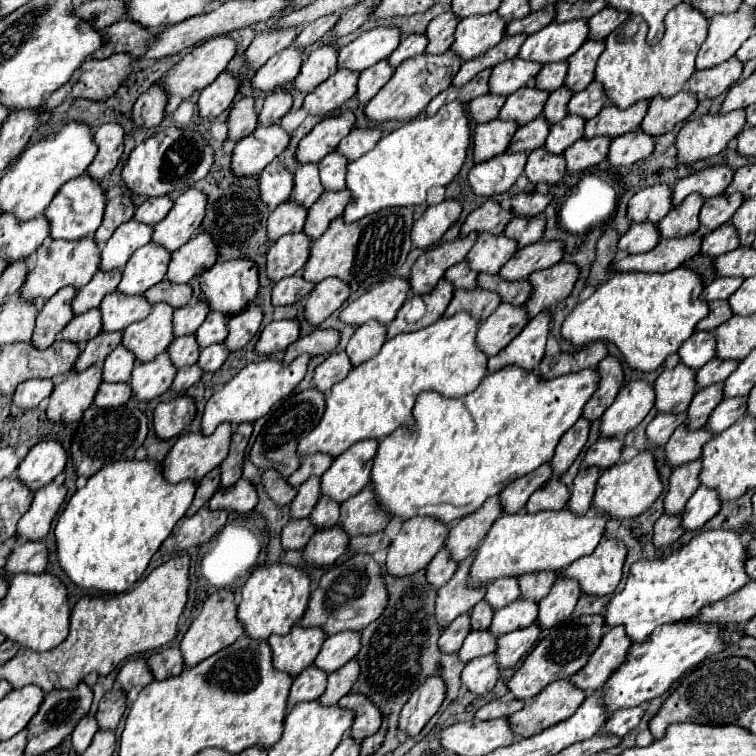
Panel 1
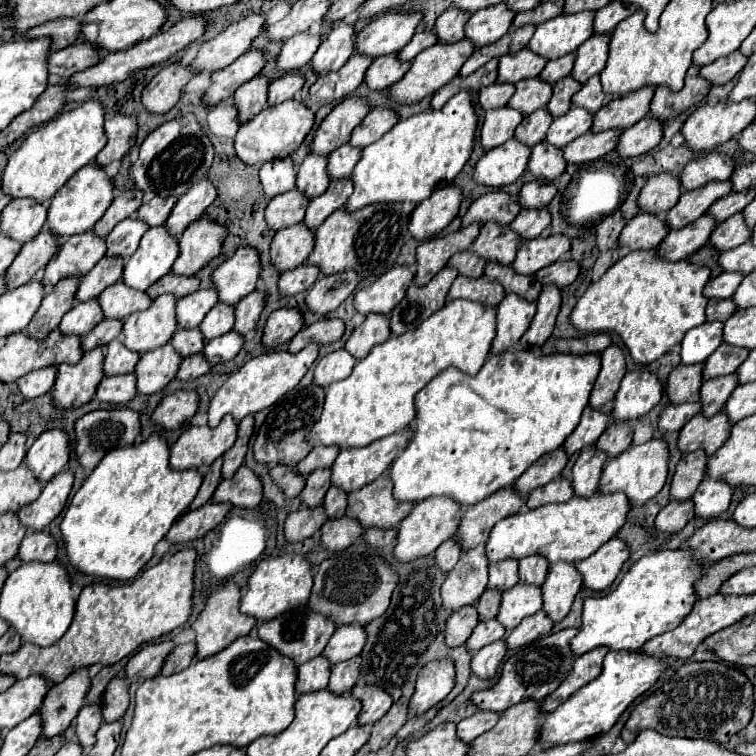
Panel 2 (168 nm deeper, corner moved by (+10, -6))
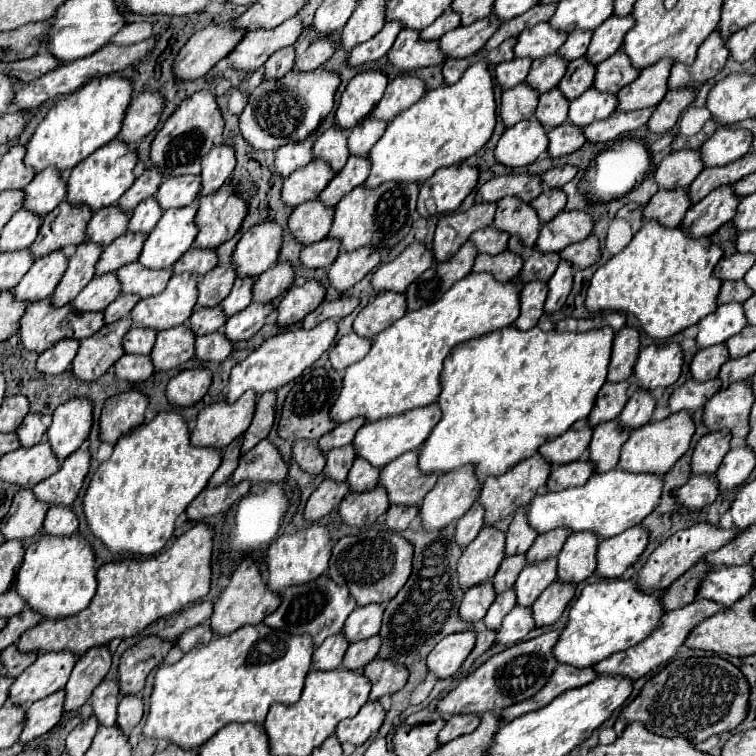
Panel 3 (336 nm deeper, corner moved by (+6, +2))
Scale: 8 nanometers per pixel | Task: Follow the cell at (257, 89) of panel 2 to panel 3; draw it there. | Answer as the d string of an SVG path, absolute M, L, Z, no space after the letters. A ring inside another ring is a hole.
M285 46L277 52L273 52L273 56L269 56L269 60L265 62L265 78L267 80L275 80L275 78L283 78L285 72L289 72L295 64L295 48L293 46Z

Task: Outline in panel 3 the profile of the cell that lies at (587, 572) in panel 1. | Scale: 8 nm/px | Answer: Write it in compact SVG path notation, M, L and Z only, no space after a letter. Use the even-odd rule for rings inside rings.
M637 524L635 528L627 528L625 532L609 540L601 540L597 552L597 572L603 578L621 576L631 564L637 562L647 542L649 542L649 532L645 532L641 524Z

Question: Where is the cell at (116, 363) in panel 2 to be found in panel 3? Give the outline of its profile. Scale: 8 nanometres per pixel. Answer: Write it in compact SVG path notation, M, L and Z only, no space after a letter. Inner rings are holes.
M131 328L123 340L127 354L149 354L155 344L155 332L153 328Z

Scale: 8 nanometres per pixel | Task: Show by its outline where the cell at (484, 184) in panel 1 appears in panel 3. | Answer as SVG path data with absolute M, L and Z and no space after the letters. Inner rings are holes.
M523 120L513 128L507 128L495 148L495 158L511 168L527 166L547 150L547 132L541 122Z

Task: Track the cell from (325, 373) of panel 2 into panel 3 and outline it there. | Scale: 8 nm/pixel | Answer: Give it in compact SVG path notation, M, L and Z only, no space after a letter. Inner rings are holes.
M355 332L343 336L335 348L329 352L329 360L331 366L337 370L345 370L349 368L353 362L359 362L371 348L371 340L365 340L361 336L357 336Z

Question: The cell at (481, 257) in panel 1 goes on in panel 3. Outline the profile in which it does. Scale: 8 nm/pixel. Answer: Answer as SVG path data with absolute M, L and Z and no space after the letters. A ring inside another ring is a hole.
M505 196L497 202L497 214L495 214L495 228L513 234L519 234L523 244L535 246L535 240L539 236L541 220L535 212L535 208L521 198Z

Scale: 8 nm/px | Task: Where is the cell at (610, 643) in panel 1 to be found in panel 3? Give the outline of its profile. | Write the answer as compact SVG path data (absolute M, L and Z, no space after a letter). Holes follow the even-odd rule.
M561 664L561 666L557 666L557 672L553 672L553 676L549 678L549 684L545 684L545 688L541 688L541 692L537 692L537 696L533 696L533 700L523 700L521 704L513 704L513 706L505 708L503 712L499 712L499 720L501 722L511 722L517 716L523 716L527 712L539 710L539 708L547 706L559 694L563 694L563 692L567 692L571 688L585 686L585 684L593 682L595 678L597 676L595 676L593 668L577 670L573 666Z

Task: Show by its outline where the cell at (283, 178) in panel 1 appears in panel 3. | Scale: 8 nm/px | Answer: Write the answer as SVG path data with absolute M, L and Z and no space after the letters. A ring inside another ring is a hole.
M301 140L301 142L293 142L293 144L285 144L281 148L277 148L275 152L275 168L277 172L287 178L289 174L293 174L297 168L309 164L313 160L313 142Z

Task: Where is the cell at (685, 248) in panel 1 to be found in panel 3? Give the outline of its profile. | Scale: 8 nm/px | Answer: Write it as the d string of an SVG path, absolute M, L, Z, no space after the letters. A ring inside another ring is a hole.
M731 186L717 188L705 196L705 200L693 204L683 218L683 226L691 236L711 236L723 224L733 220L739 206L739 198L735 196Z

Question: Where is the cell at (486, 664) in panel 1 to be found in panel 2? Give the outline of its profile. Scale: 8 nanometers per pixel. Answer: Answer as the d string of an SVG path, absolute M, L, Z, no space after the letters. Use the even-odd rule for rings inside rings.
M497 640L485 648L481 648L473 660L471 660L471 672L479 678L479 680L491 680L495 678L501 660L505 658L507 648L503 640Z

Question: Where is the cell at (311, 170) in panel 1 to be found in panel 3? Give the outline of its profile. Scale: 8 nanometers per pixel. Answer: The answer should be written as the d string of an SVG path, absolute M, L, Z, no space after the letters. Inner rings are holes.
M331 126L329 130L325 130L313 146L313 158L329 160L335 172L339 172L345 166L349 156L351 154L347 148L347 130L337 128L337 126Z

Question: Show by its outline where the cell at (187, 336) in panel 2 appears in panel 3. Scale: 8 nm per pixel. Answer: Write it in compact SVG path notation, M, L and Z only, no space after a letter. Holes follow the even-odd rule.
M219 306L197 308L189 318L189 326L197 336L203 336L203 334L217 332L225 324L225 320L227 320L227 316Z

